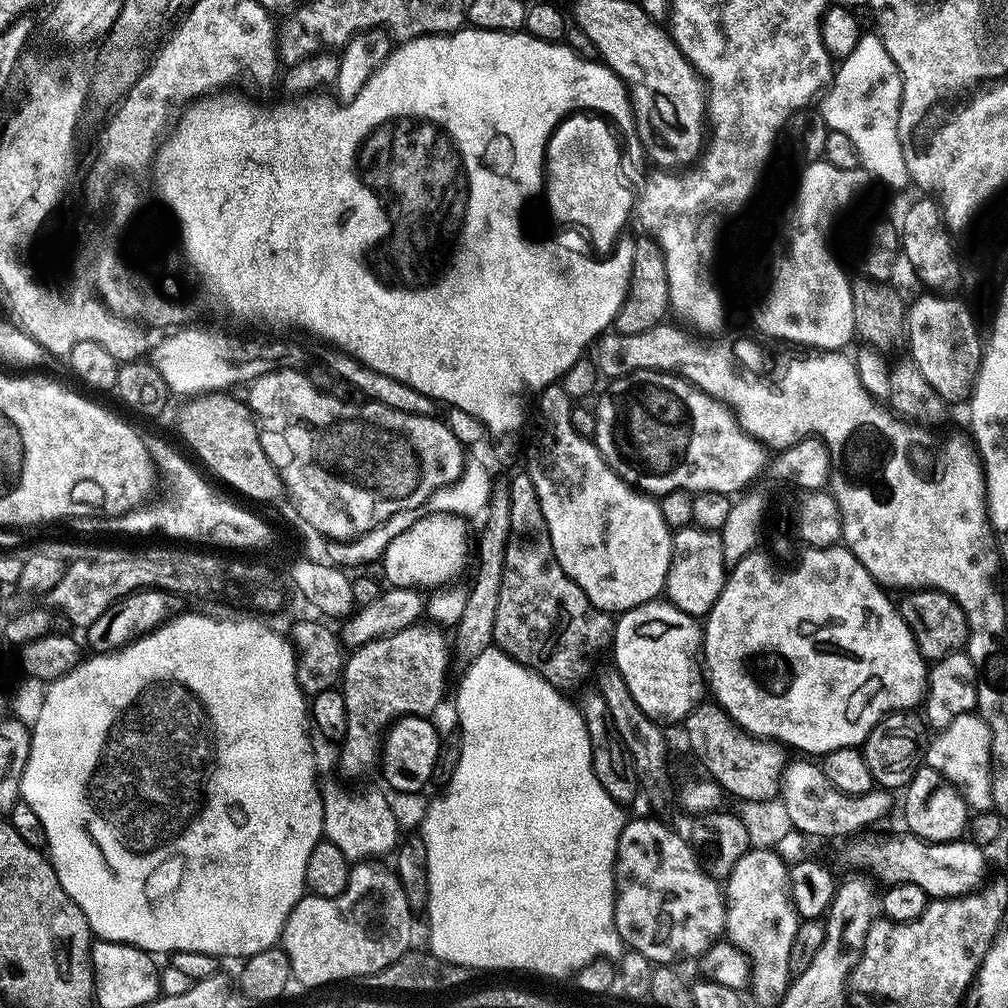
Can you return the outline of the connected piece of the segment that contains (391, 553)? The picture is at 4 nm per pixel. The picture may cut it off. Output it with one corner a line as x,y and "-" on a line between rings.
433,513
398,534
380,559
380,567
387,580
385,583
394,588
435,588
453,581
468,554
468,540
461,524
461,521
444,513

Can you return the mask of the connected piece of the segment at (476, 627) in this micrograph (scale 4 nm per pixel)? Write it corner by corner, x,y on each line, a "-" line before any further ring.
498,482
492,487
491,498
486,509
488,516
484,530
480,534
478,546
478,562
474,580
470,583
466,605
462,618
454,627
456,633
452,640
455,653
465,656
465,661
472,661
482,654
482,650
491,647
493,643
494,619
497,618
498,597
502,584
502,570
505,566
505,548
510,530
510,498
507,483

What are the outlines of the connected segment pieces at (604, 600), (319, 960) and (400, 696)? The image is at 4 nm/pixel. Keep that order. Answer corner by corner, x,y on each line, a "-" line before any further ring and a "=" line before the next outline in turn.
559,383
541,388
540,437
528,456
526,471
538,490
538,502
550,530
550,542
558,558
558,566
598,606
609,614
628,612
643,604
650,604
663,593
666,574
672,557
672,534
666,518
662,518
659,503
651,495
637,490
608,465
604,455
589,437
574,430
572,409
574,401
=
356,862
351,865
346,890
335,898
305,894
290,910
282,937
286,958
290,958
292,976
303,984
328,983
334,978
358,978
385,970
413,947
412,915
414,909
402,890
400,880
391,867
379,868
376,862
=
417,622
406,630
366,642
345,659
342,691
346,698
346,734
339,741
340,772
348,780
360,780
367,772
376,772
385,735
404,716
431,717
432,711
444,700
448,688
448,663
454,659
450,640
443,627
432,622

